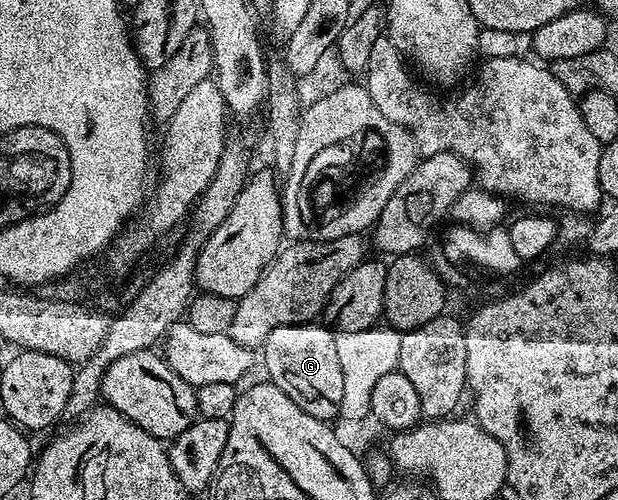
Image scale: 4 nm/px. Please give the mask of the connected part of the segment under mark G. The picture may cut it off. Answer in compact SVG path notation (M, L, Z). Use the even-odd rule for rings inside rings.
M316 322L296 323L275 329L263 345L265 351L265 367L269 370L268 378L283 393L287 393L311 417L333 421L341 415L343 405L343 365L339 365L339 349L337 348L337 335L328 326L320 325Z

